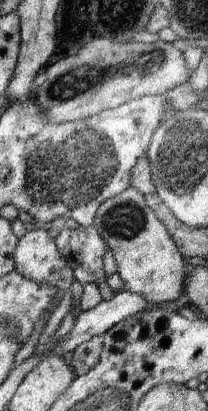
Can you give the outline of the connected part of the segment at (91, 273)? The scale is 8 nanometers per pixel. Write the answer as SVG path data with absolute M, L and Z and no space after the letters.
M93 226L63 229L54 240L61 257L67 262L78 284L99 283L106 277L103 270L105 244Z

